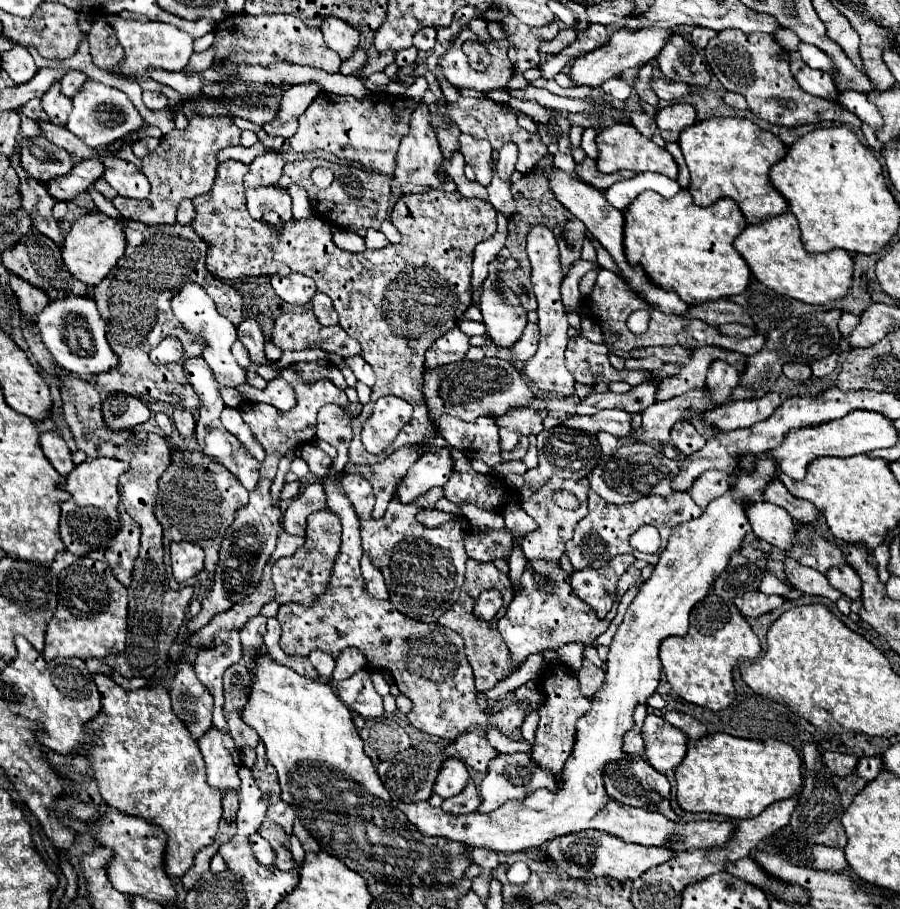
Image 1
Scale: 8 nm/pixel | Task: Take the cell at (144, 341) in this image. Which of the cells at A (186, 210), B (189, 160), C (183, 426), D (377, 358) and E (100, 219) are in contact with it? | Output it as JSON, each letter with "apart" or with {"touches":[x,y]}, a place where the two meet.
{"A":{"touches":[183,223]},"B":{"touches":[148,224]},"C":{"touches":[185,408]},"D":{"touches":[206,257]},"E":{"touches":[118,260]}}

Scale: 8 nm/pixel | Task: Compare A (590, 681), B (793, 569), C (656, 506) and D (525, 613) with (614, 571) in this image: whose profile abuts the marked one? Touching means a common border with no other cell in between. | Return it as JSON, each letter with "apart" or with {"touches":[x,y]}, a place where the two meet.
{"A":"apart","B":"apart","C":{"touches":[607,563]},"D":{"touches":[588,604]}}

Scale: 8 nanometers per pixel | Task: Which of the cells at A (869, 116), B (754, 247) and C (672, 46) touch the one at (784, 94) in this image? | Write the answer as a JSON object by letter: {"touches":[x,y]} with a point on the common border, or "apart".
{"A":{"touches":[854,114]},"B":"apart","C":{"touches":[704,62]}}

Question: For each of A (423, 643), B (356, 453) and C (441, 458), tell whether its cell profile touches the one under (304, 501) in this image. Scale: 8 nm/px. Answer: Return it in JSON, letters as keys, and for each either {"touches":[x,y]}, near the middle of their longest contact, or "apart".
{"A":{"touches":[325,493]},"B":"apart","C":"apart"}

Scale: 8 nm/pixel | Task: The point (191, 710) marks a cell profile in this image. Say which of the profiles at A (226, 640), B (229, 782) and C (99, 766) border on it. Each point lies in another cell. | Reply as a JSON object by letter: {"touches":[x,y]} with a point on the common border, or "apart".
{"A":{"touches":[207,690]},"B":{"touches":[205,732]},"C":{"touches":[180,718]}}

